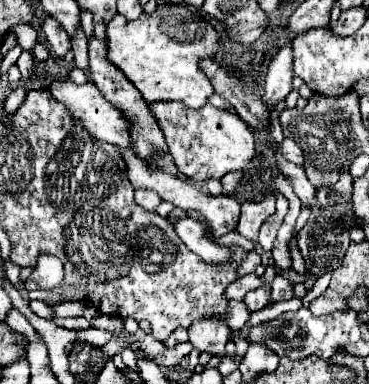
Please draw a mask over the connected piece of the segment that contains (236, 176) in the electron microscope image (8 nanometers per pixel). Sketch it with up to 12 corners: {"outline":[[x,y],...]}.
{"outline":[[232,171],[222,177],[224,193],[234,195],[244,179],[244,171]]}

